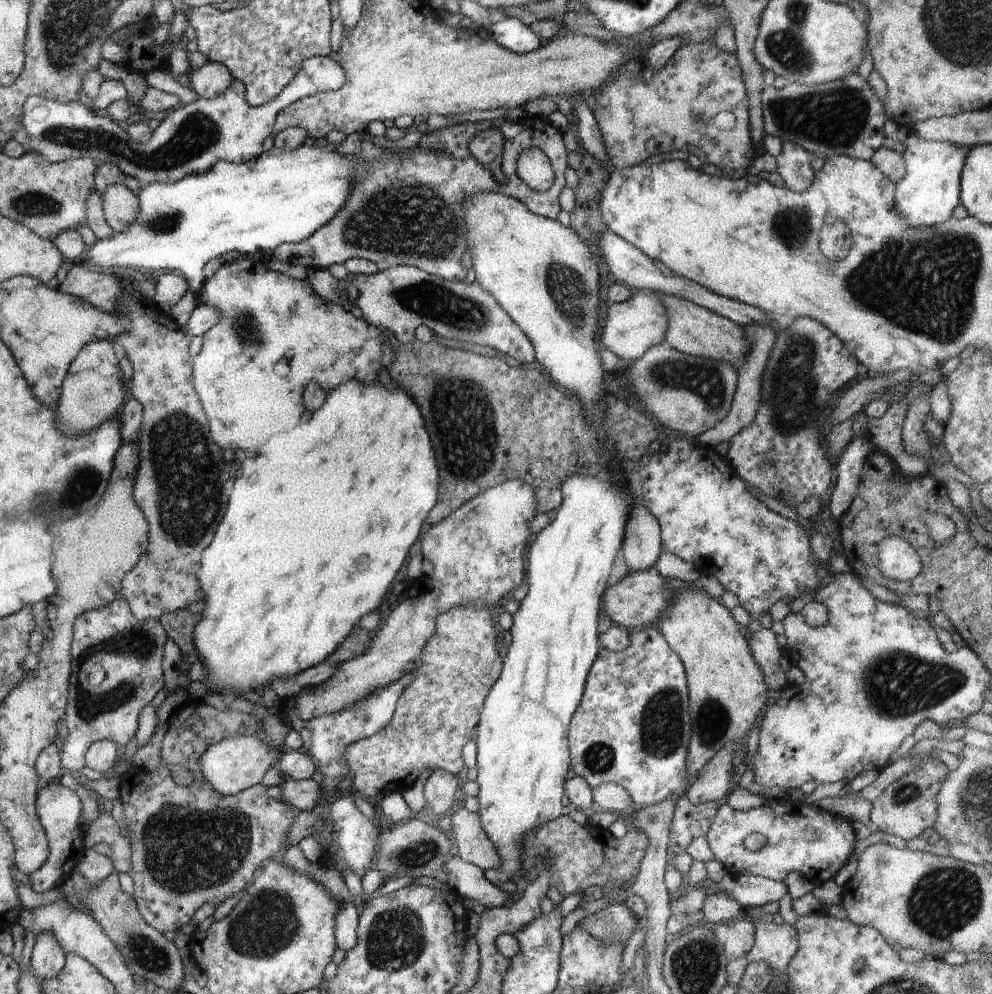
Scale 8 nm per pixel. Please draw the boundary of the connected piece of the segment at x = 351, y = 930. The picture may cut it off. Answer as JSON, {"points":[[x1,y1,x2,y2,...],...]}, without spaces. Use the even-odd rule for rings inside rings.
{"points":[[353,901,340,903,335,916,335,941,342,950,352,950,357,943,357,926,359,923,360,908]]}

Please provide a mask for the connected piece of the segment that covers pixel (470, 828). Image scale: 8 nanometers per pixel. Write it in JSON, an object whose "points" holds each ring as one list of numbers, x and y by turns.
{"points":[[460,804,450,817,451,824,447,833,453,844,454,854,479,866,483,871,497,869,501,860,482,830,480,815]]}

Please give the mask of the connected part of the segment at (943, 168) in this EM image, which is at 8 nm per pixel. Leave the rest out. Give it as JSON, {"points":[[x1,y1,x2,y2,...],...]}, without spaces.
{"points":[[908,136,906,150,902,156,905,160,906,176,896,183,895,199,897,211,905,221,912,226,934,226,938,223,946,222,951,216,952,211,961,203,959,193,961,188,961,172,967,154,972,147,960,146,950,141,925,141,918,137]]}

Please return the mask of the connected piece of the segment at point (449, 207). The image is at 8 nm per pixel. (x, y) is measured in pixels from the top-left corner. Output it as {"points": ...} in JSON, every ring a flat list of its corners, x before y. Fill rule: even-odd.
{"points":[[548,118,465,122,422,136,416,151,398,159,387,152,388,148,374,145,371,138,362,136,362,132,349,134,341,146,335,147,339,153,354,155,359,164,357,178,345,206,311,237,300,243,280,243,276,250,261,254,264,258,274,258,278,262,307,269,328,269,332,264,361,258,372,261,380,271,402,265,419,268,449,281,463,281,466,271,460,258,468,250,464,210,467,195,481,191,500,193,522,202,535,215,556,221,561,210,559,197,566,185,564,171,568,167,562,136],[486,129,498,129,503,134,500,176,484,168,471,156,468,148,471,139],[526,149,538,149,550,161,555,176,550,190,532,190,518,178,517,160]]}

